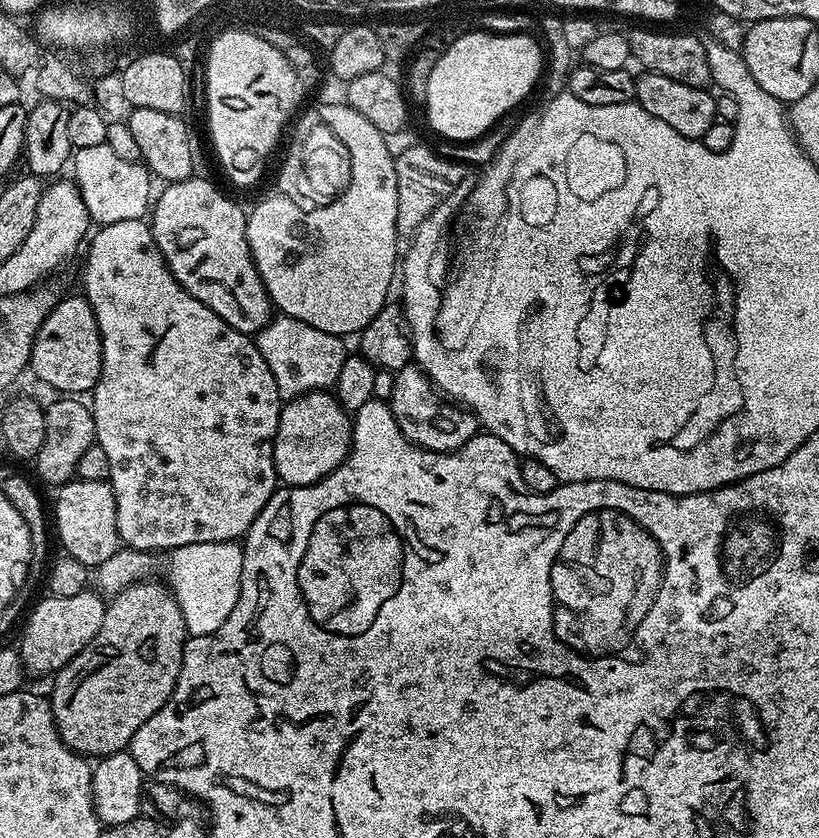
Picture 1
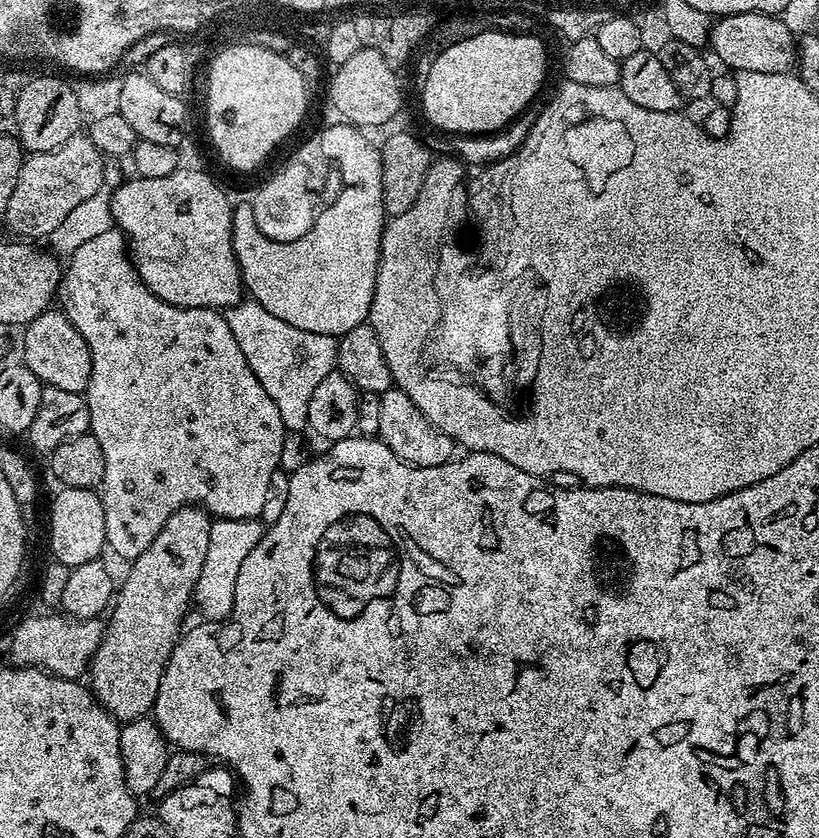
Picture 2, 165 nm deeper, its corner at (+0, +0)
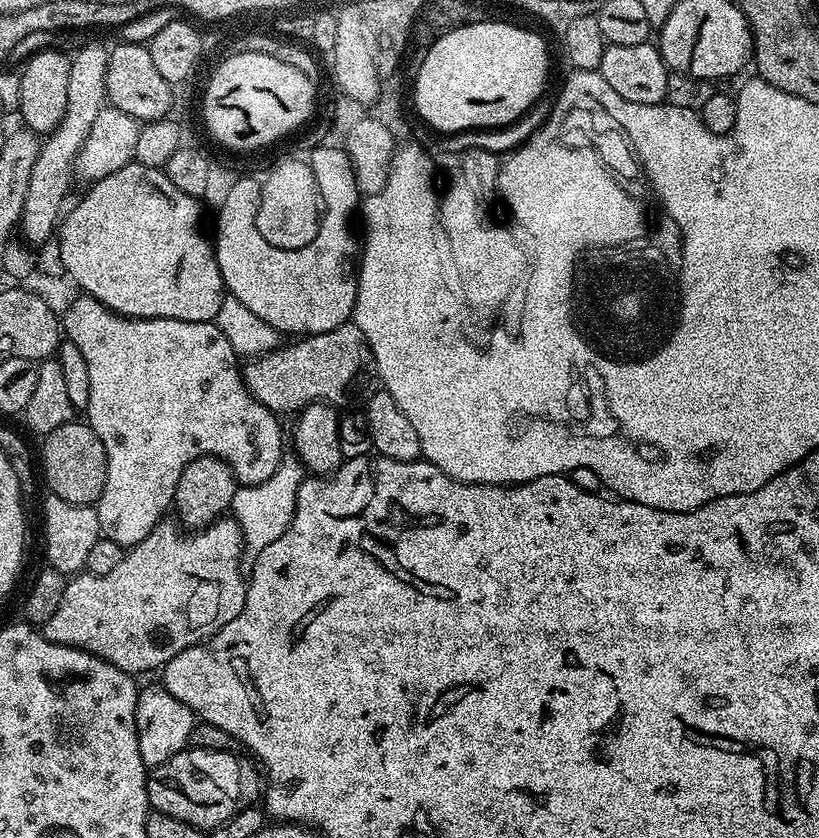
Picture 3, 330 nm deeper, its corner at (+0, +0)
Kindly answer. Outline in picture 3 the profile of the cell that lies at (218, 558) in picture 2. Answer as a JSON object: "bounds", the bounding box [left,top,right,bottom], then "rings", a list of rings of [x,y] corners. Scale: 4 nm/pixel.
{"bounds":[230,454,305,558],"rings":[[[288,454],[281,459],[278,470],[274,470],[274,474],[270,474],[270,478],[266,478],[266,482],[237,487],[230,516],[231,519],[238,522],[238,526],[242,530],[245,557],[255,558],[290,526],[292,515],[296,509],[300,483],[305,479],[304,465],[296,459],[295,455]]]}

